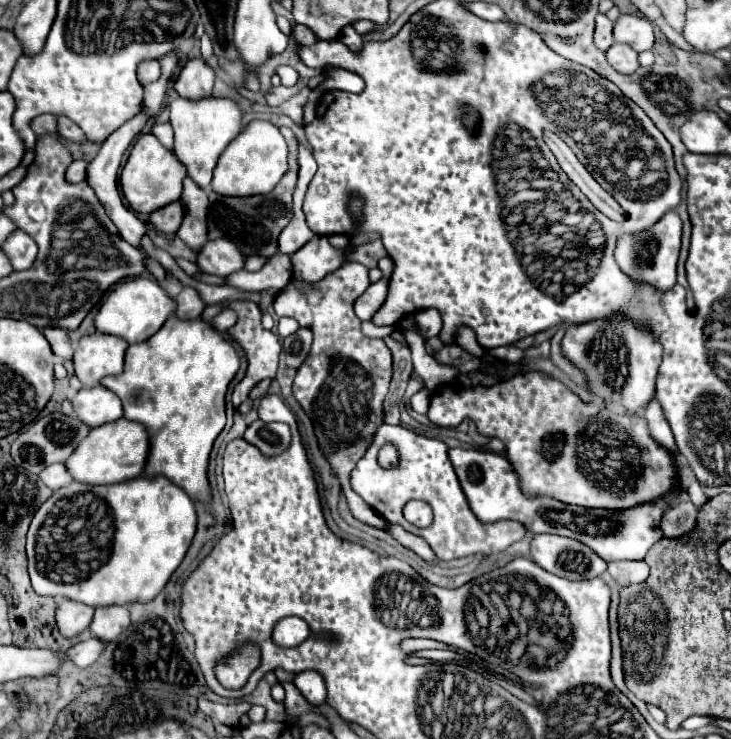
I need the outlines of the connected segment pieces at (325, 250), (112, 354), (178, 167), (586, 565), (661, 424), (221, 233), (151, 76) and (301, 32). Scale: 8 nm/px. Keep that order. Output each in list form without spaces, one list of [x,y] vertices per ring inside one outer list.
[[[315,235],[299,251],[295,251],[291,259],[293,259],[293,279],[317,283],[327,273],[335,271],[345,263],[345,251],[337,251],[335,247],[331,247],[327,237]]]
[[[93,333],[77,341],[73,365],[75,375],[83,387],[99,385],[99,379],[107,375],[119,375],[123,371],[123,357],[129,343],[121,337],[107,333]]]
[[[143,133],[131,149],[119,181],[129,207],[137,213],[151,213],[173,201],[179,201],[185,177],[185,167],[177,161],[177,157],[171,151],[167,151],[153,133]]]
[[[535,535],[531,559],[549,573],[573,581],[595,579],[607,569],[607,561],[587,545],[559,535]]]
[[[653,399],[649,403],[649,407],[645,409],[645,419],[647,419],[647,425],[649,425],[651,437],[655,441],[659,441],[663,447],[667,447],[673,453],[673,457],[677,459],[679,455],[677,455],[677,447],[675,447],[675,441],[673,441],[673,433],[671,433],[669,425],[667,425],[667,421],[663,417],[663,411],[661,411],[657,399]]]
[[[279,127],[281,135],[289,147],[289,169],[283,179],[275,185],[275,189],[267,195],[253,195],[253,197],[225,197],[215,191],[209,191],[209,239],[229,239],[233,241],[241,253],[245,255],[261,255],[271,257],[277,253],[277,237],[281,229],[291,221],[293,207],[291,207],[291,193],[297,181],[297,139],[291,129]]]
[[[143,61],[137,69],[137,77],[141,81],[145,81],[147,85],[157,81],[161,77],[161,63],[159,61]]]
[[[297,25],[297,27],[295,27],[295,37],[297,37],[297,41],[299,41],[301,45],[307,45],[307,47],[319,43],[317,35],[315,35],[307,25]]]

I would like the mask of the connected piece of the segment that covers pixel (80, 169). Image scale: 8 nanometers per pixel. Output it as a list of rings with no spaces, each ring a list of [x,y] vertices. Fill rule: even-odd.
[[[83,159],[73,161],[73,163],[69,165],[69,169],[67,169],[67,179],[73,181],[73,183],[83,181],[83,179],[85,179],[85,173],[87,173],[87,165],[89,165],[89,163],[83,161]]]

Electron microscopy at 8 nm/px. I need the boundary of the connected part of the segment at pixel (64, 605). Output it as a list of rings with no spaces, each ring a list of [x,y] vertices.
[[[63,599],[55,613],[57,629],[65,639],[73,639],[81,633],[85,633],[93,621],[93,607]]]

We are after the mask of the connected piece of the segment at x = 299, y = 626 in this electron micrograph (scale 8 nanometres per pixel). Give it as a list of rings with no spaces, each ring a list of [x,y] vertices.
[[[292,616],[281,619],[273,630],[273,641],[281,647],[295,647],[310,635],[307,623],[301,618]]]

